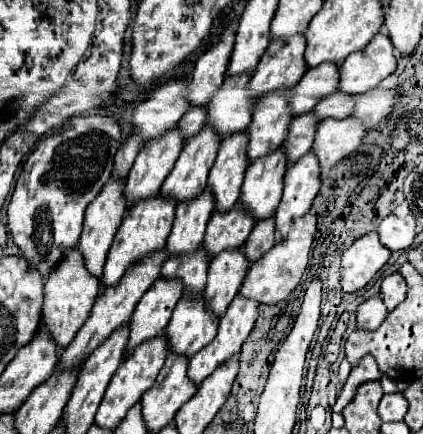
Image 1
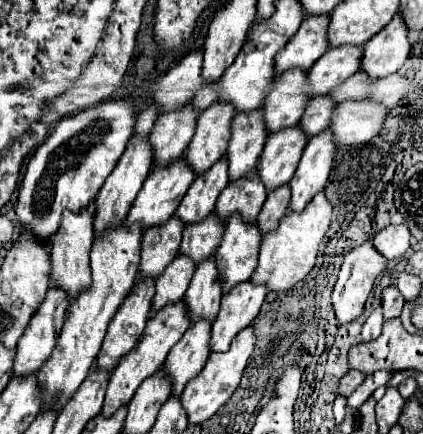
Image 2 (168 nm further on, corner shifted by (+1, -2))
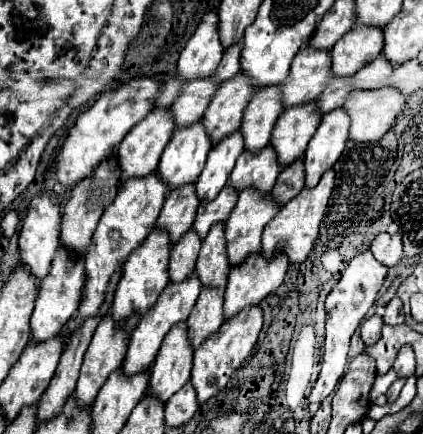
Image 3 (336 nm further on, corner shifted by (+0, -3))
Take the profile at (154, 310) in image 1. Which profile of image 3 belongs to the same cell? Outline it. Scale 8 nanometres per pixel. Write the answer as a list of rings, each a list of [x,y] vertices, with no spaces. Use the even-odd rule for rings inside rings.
[[[190,229],[182,237],[182,243],[178,243],[178,247],[170,249],[170,271],[168,271],[170,283],[180,283],[194,273],[200,243],[202,241],[198,241],[198,235],[194,235],[194,231]]]

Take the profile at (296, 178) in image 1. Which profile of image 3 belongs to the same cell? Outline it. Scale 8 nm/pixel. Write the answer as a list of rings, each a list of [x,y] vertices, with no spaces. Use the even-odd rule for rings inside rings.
[[[342,107],[322,117],[320,127],[310,139],[304,155],[306,189],[316,187],[324,171],[328,171],[342,155],[348,141],[348,125],[350,117],[346,115],[346,111],[342,111]]]

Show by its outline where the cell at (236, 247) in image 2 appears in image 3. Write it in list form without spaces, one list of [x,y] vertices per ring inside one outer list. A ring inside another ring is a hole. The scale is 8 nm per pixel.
[[[250,191],[238,197],[238,203],[226,221],[226,251],[230,267],[242,265],[252,253],[260,251],[262,231],[278,209],[280,207],[274,205],[270,197],[262,199],[262,203],[258,203]]]

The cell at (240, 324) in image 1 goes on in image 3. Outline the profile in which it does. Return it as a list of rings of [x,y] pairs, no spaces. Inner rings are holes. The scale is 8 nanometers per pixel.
[[[262,253],[254,255],[246,267],[232,269],[224,291],[224,321],[232,319],[244,307],[260,305],[264,297],[282,285],[286,269],[288,263],[282,255],[278,255],[274,263],[266,263]]]

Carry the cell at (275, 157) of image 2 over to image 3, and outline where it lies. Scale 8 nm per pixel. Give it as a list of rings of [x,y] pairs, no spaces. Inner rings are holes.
[[[314,103],[306,107],[290,107],[290,111],[282,111],[278,117],[270,145],[276,151],[278,163],[282,167],[292,165],[298,161],[308,147],[308,141],[316,133],[322,115],[316,111]]]

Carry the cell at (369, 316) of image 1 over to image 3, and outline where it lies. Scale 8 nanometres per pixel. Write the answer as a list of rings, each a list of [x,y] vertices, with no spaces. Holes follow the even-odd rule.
[[[372,315],[370,319],[366,319],[364,325],[360,327],[362,341],[364,341],[366,345],[372,345],[374,341],[378,341],[378,339],[380,339],[380,329],[382,329],[382,325],[384,325],[384,321],[382,321],[380,315]]]

